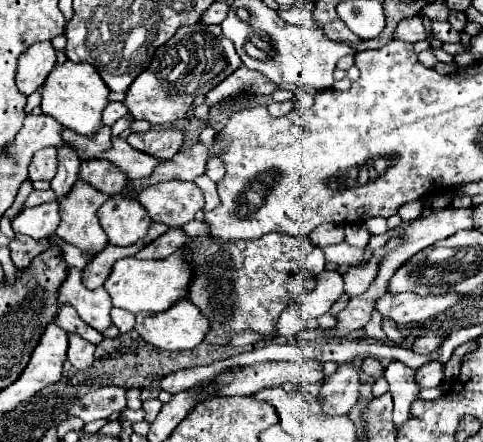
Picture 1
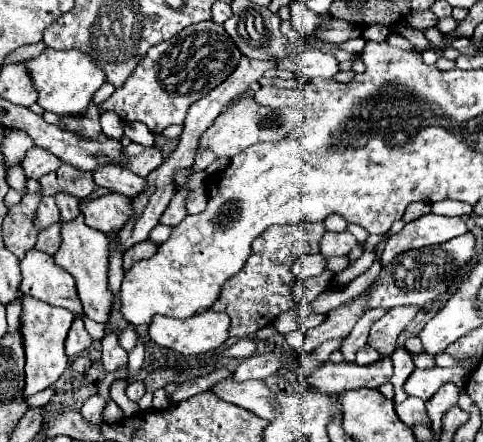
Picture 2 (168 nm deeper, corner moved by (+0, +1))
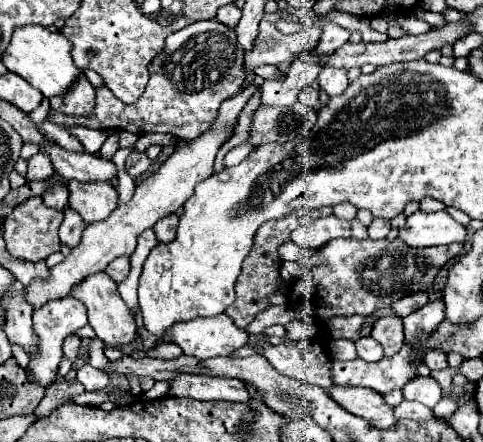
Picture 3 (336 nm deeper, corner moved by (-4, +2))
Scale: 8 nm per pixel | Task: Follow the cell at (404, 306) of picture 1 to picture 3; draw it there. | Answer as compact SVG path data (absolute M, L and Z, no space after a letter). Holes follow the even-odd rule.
M380 318L374 324L370 336L382 344L384 356L394 356L404 342L402 318Z

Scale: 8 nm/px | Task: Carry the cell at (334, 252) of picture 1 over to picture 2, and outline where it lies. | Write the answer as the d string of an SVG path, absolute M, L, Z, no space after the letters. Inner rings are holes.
M348 231L324 233L324 237L320 241L320 253L324 257L340 257L340 255L348 255L356 245L358 245L358 241Z

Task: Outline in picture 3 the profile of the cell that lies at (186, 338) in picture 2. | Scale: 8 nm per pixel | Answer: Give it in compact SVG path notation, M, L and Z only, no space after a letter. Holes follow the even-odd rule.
M218 314L212 318L196 318L186 324L174 324L162 340L174 340L184 354L198 360L208 360L216 356L230 356L234 350L248 344L250 336L240 330L228 314Z

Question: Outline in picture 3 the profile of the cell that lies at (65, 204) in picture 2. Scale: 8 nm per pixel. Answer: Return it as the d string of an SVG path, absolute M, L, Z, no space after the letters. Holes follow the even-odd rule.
M70 208L64 210L64 222L60 226L60 240L62 244L66 244L68 248L76 248L80 244L82 238L82 230L84 230L84 220L80 220L78 212L72 212Z

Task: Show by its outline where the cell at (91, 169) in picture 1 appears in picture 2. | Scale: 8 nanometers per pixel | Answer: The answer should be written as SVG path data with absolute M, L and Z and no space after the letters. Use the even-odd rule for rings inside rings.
M62 165L60 169L48 173L40 179L40 185L42 195L56 195L60 191L66 191L78 199L84 199L98 189L92 171L82 171L72 165Z

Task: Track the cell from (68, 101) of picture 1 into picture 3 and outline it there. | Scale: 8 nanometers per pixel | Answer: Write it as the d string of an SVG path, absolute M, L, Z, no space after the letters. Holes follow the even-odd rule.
M28 24L28 26L18 26L14 28L12 40L8 50L2 56L2 64L8 68L8 72L14 72L22 76L26 82L30 82L34 88L38 88L46 98L64 94L80 76L80 68L72 62L68 40L60 36L58 32L52 32L50 28L38 26L38 24Z

